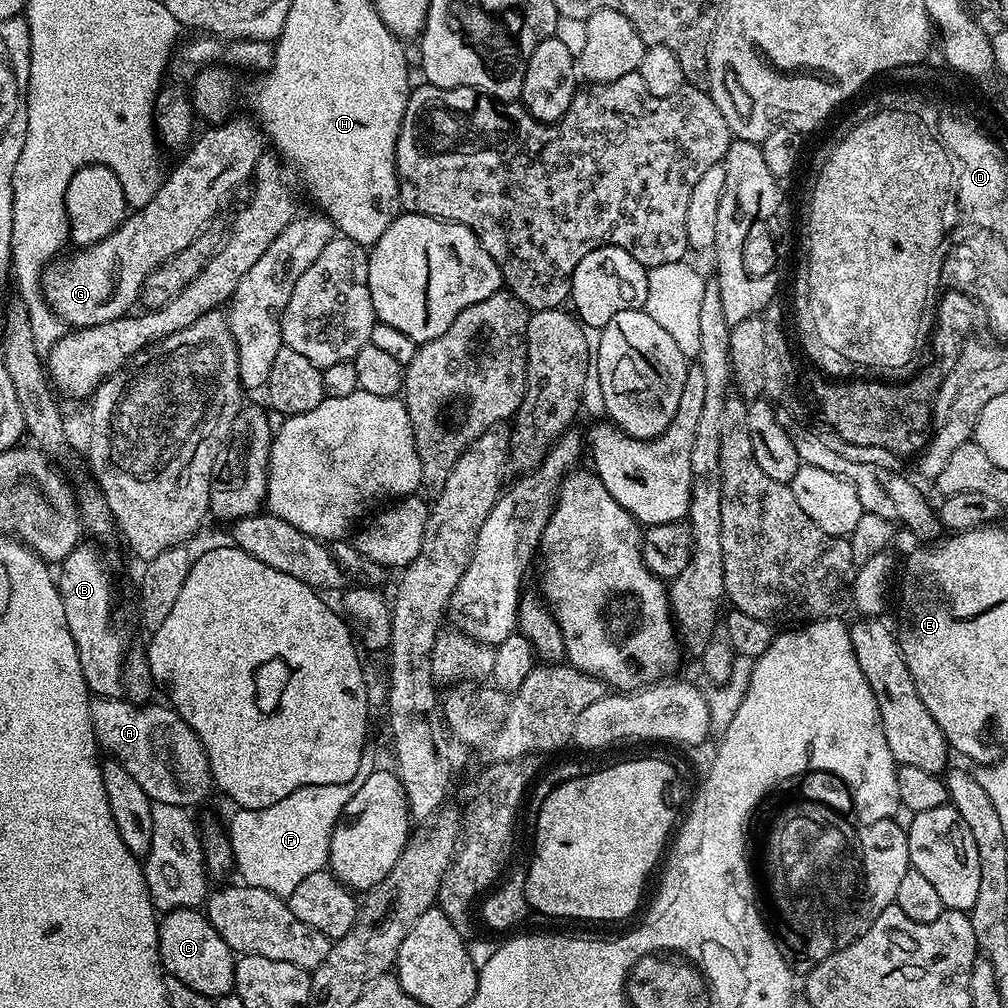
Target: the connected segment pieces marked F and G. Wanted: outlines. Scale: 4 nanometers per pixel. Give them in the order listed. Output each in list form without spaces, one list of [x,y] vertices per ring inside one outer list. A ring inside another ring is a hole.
[[[368,746],[358,766],[358,774],[354,774],[350,782],[306,786],[282,798],[282,802],[274,802],[274,806],[266,806],[262,810],[241,808],[233,811],[232,821],[226,824],[226,831],[228,841],[232,844],[235,871],[240,871],[239,879],[250,887],[287,898],[294,894],[294,889],[305,878],[310,878],[310,874],[325,871],[330,838],[346,802],[358,794],[362,782],[366,782],[366,778],[370,778],[377,767],[376,752],[372,746]]]
[[[234,116],[208,126],[201,136],[199,133],[176,169],[161,179],[158,194],[144,208],[133,211],[109,236],[89,248],[76,248],[73,256],[61,255],[44,267],[40,274],[44,300],[69,329],[98,326],[129,315],[152,271],[199,238],[228,195],[251,177],[258,158],[266,151],[266,137],[255,119]]]

